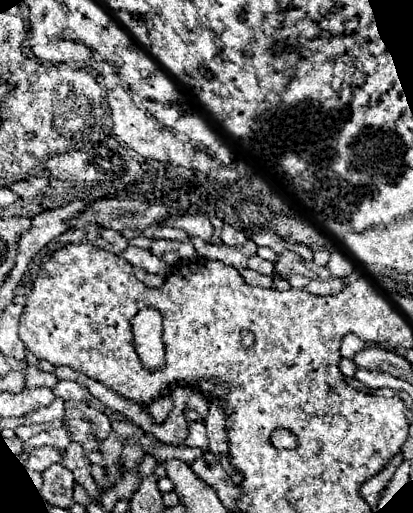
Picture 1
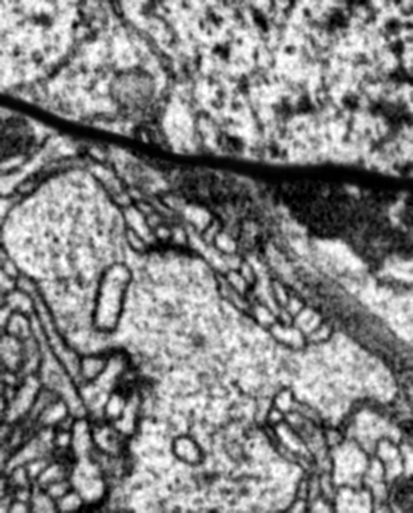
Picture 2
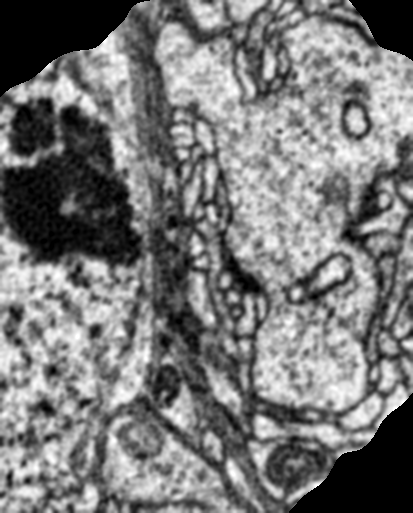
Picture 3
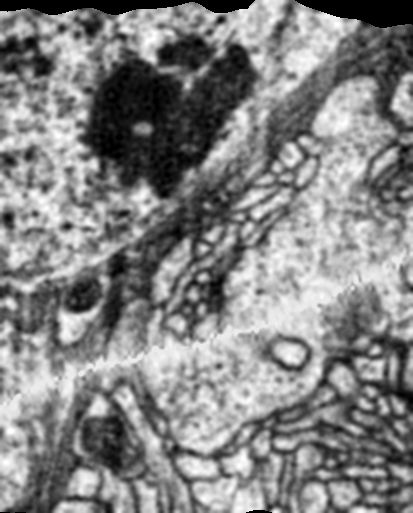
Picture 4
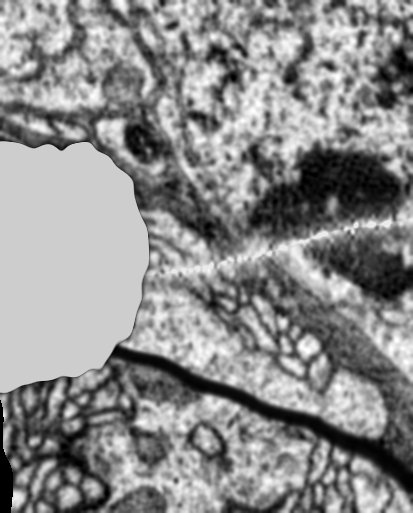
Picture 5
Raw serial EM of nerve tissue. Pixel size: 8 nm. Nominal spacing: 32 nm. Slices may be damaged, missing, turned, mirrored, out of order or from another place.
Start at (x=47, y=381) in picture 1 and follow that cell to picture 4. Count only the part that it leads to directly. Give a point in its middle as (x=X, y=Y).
(x=242, y=462)

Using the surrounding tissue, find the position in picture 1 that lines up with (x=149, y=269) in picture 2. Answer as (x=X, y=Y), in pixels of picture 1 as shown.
(x=175, y=298)

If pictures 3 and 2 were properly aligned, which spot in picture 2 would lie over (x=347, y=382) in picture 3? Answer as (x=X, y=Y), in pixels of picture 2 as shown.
(x=23, y=238)

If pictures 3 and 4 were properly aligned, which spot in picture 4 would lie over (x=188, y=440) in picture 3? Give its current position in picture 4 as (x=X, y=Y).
(x=53, y=349)

